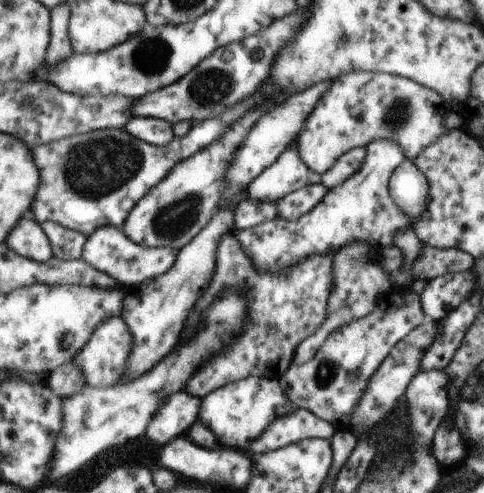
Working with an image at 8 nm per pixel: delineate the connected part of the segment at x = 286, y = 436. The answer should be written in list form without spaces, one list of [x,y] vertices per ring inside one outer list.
[[[295,408],[294,412],[288,412],[276,418],[266,428],[262,438],[256,438],[256,442],[250,442],[248,449],[253,454],[276,450],[309,438],[330,441],[335,431],[334,425],[316,416],[313,412]]]

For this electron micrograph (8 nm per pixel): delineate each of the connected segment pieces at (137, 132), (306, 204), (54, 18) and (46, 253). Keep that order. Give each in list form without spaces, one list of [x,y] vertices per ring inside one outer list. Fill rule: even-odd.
[[[134,117],[125,128],[133,137],[144,142],[167,147],[175,139],[173,125],[154,117]]]
[[[322,184],[310,185],[287,194],[276,201],[278,217],[284,220],[298,220],[310,212],[326,196],[328,188]]]
[[[66,2],[56,8],[51,8],[51,42],[47,48],[45,65],[56,66],[64,58],[73,56],[73,49],[68,32],[68,21],[70,20],[70,6]]]
[[[22,218],[20,226],[8,236],[6,242],[20,256],[26,256],[30,260],[46,263],[52,258],[54,249],[51,247],[50,238],[35,218]]]

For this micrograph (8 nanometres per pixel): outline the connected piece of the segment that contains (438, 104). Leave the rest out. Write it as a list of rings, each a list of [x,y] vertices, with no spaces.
[[[374,71],[344,73],[332,81],[328,92],[324,92],[324,96],[320,96],[316,108],[304,122],[304,130],[300,132],[300,136],[295,142],[296,150],[302,158],[302,162],[318,174],[324,174],[329,168],[332,168],[334,162],[345,152],[356,147],[367,147],[374,140],[396,142],[400,146],[402,154],[409,161],[413,161],[420,156],[420,152],[424,152],[424,148],[428,148],[430,144],[440,140],[440,136],[448,134],[448,126],[444,124],[445,104],[443,96],[440,96],[435,90],[424,84],[416,84],[404,76]]]

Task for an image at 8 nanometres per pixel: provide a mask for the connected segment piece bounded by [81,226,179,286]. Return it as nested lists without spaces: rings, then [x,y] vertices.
[[[103,226],[94,235],[87,236],[81,258],[87,261],[89,265],[92,265],[92,268],[108,273],[108,276],[115,277],[119,284],[136,286],[136,284],[142,284],[144,280],[150,280],[150,278],[156,278],[156,276],[168,272],[174,266],[178,252],[178,248],[148,248],[136,244],[130,240],[125,231],[118,230],[114,226]]]

